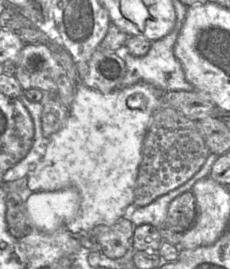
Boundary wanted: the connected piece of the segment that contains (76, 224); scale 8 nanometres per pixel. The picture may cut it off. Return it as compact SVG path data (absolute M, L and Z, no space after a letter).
M59 49L53 51L57 60L63 66L66 71L66 74L71 82L71 85L74 88L74 100L69 106L69 114L66 121L65 126L59 130L58 132L52 134L48 139L48 144L45 147L45 154L37 163L36 169L33 172L28 172L27 174L27 186L24 187L23 190L20 189L20 197L22 201L25 202L25 211L26 209L26 200L29 195L33 192L40 192L40 191L59 191L68 187L73 187L78 190L80 194L80 206L76 216L70 220L67 225L68 229L72 231L72 233L79 233L79 232L91 232L99 225L112 225L117 222L120 218L124 217L124 213L126 208L133 204L134 202L134 190L136 187L136 181L138 176L138 169L141 163L141 151L142 145L147 133L147 130L150 126L152 121L152 117L154 113L161 108L161 92L157 90L154 86L145 83L139 82L133 86L123 88L123 89L115 89L111 93L103 94L98 91L95 91L89 87L87 87L83 82L81 77L78 74L76 62L73 60L70 53L65 49Z

